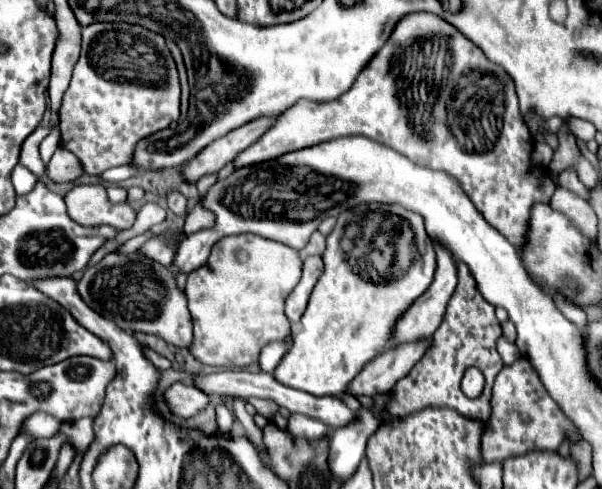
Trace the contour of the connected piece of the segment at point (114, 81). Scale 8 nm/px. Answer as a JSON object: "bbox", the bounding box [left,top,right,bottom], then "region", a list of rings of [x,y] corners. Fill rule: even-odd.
{"bbox":[59,23,179,175],"region":[[[93,23],[83,29],[81,57],[73,69],[69,89],[63,95],[59,111],[59,145],[71,151],[87,167],[89,175],[101,175],[105,169],[127,165],[133,161],[139,139],[145,139],[179,119],[179,93],[177,67],[159,33],[129,23]]]}

